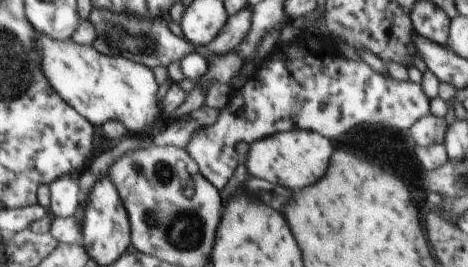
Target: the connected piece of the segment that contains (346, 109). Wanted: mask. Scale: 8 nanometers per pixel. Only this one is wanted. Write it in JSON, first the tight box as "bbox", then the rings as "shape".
{"bbox":[185,41,430,191],"shape":[[[303,41],[293,44],[281,44],[261,61],[261,65],[245,80],[241,89],[231,95],[229,103],[221,110],[221,115],[210,127],[201,127],[188,139],[185,150],[189,156],[199,163],[201,173],[221,191],[231,175],[237,169],[239,156],[235,145],[245,141],[252,144],[257,140],[269,137],[277,132],[291,131],[295,128],[313,130],[327,137],[337,139],[349,129],[357,129],[361,123],[375,123],[395,129],[410,129],[424,115],[430,112],[430,99],[423,93],[422,85],[397,81],[391,77],[383,77],[365,62],[355,62],[346,57],[324,56],[321,44],[315,41]]]}

